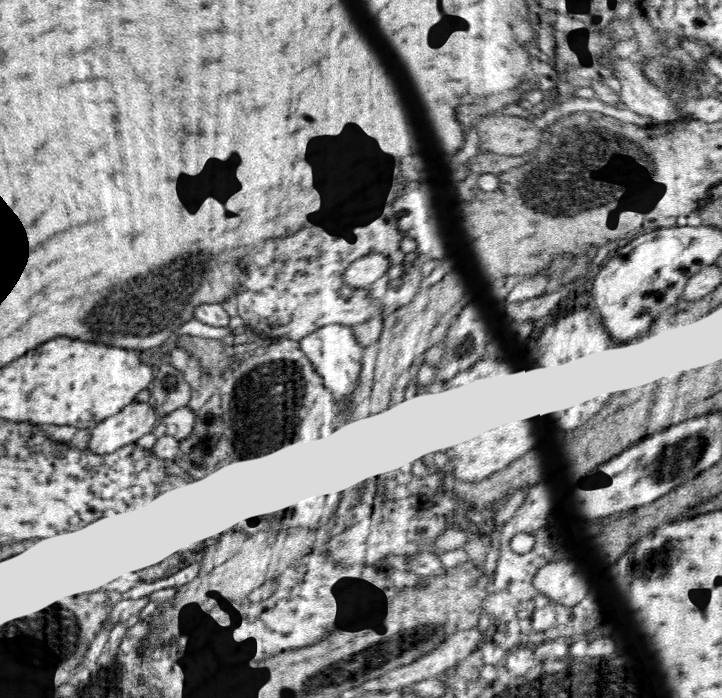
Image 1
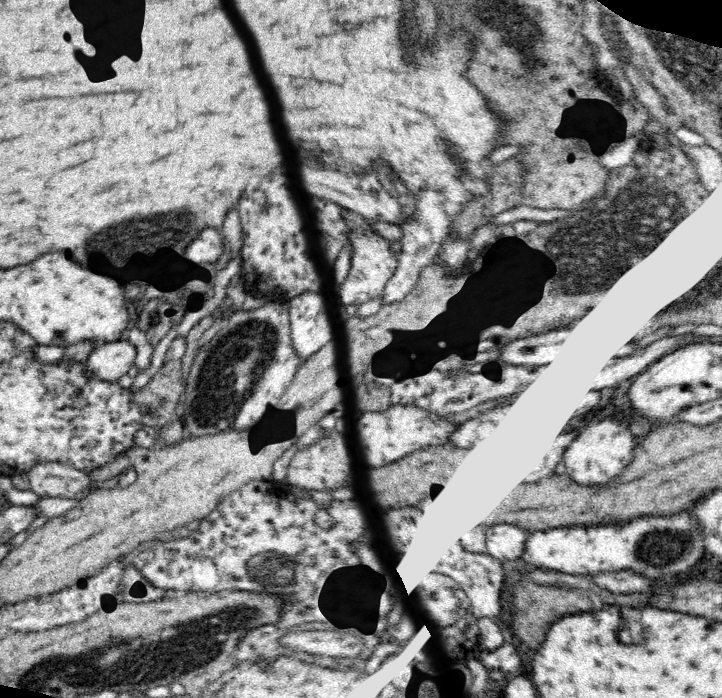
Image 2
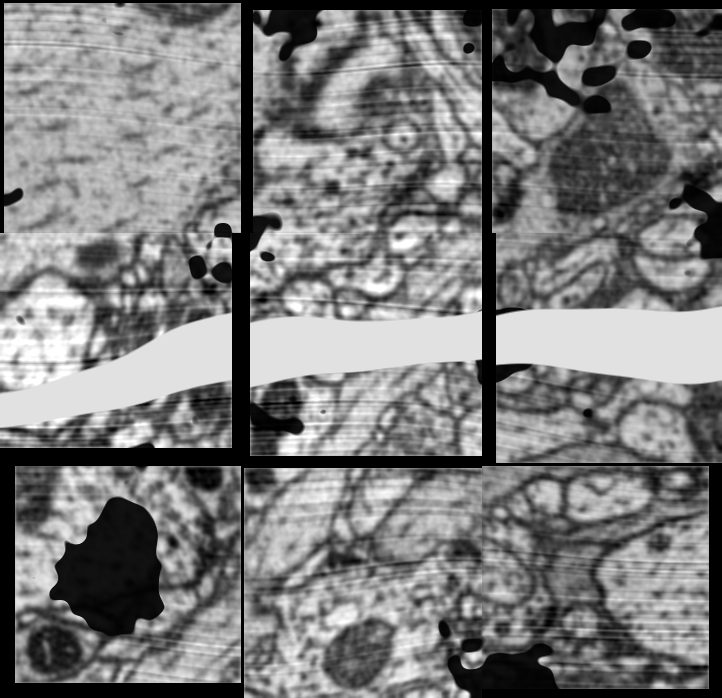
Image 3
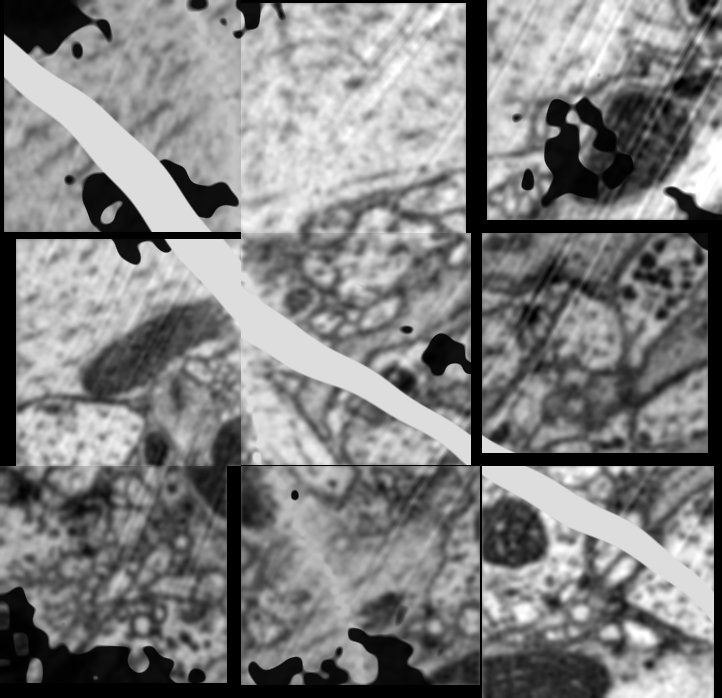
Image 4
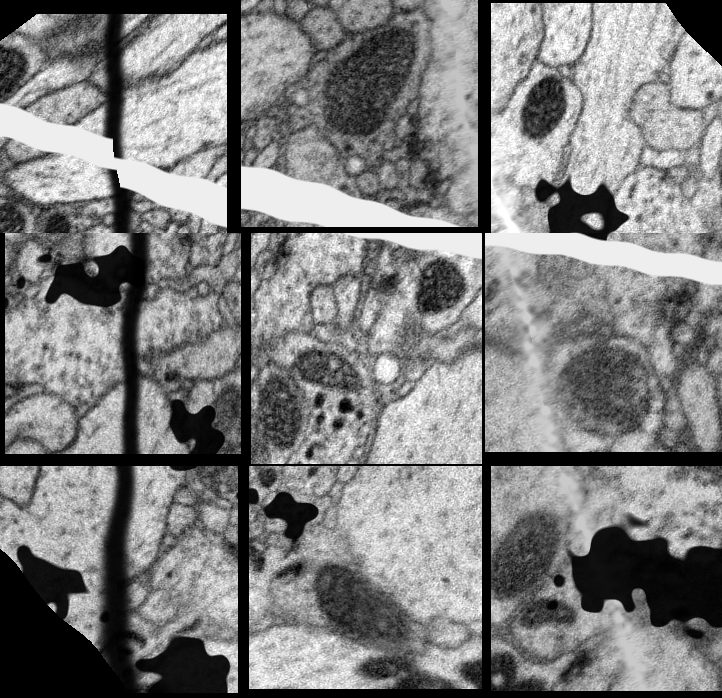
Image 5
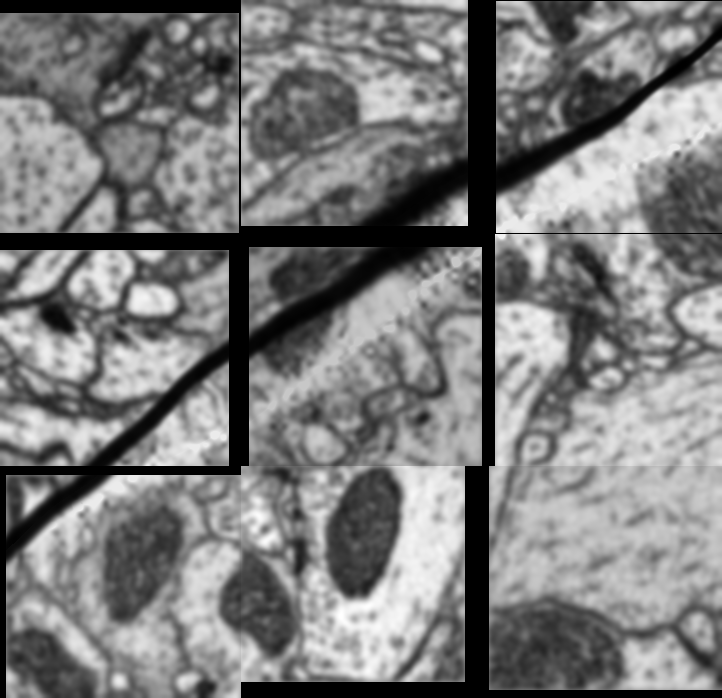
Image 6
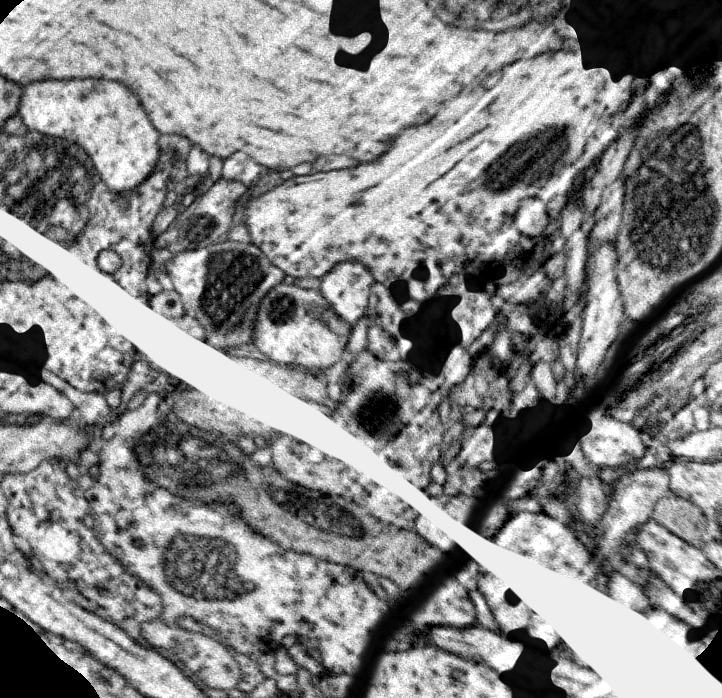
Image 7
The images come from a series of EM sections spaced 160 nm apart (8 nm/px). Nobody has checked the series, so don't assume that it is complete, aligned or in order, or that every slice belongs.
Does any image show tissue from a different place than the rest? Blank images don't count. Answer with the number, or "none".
5

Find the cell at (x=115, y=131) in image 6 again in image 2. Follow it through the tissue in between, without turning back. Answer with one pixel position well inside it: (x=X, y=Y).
(x=535, y=605)

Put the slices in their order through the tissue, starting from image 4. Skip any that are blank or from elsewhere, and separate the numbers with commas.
4, 1, 2, 3, 7, 6

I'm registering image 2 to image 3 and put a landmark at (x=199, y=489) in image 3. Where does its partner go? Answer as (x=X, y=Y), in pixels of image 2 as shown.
(x=151, y=405)

